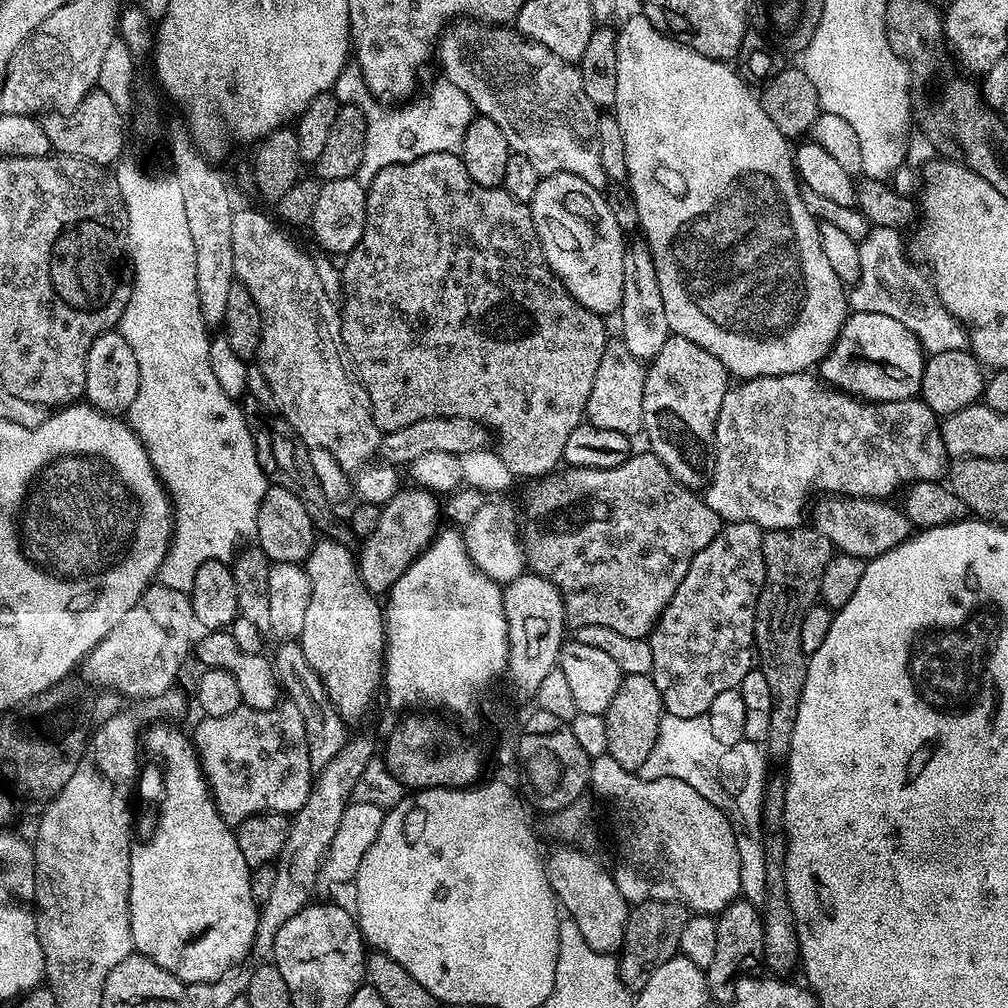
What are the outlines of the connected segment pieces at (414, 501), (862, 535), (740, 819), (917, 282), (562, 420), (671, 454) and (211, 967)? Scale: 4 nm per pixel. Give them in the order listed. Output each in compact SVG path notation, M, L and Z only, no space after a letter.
M401 490L396 493L396 497L389 504L383 505L380 510L380 517L378 518L378 526L361 543L364 545L361 546L360 552L358 548L360 577L366 588L374 594L387 593L391 589L393 582L398 578L402 578L402 574L406 574L408 567L427 550L428 545L438 535L436 523L440 520L440 504L436 500L439 499L428 490L415 491L407 492L407 490Z
M824 494L813 501L810 508L810 516L812 512L810 522L837 551L870 561L900 545L912 534L914 525L903 509L889 504L889 501L875 497Z
M667 714L660 717L660 730L654 744L654 750L650 750L650 758L642 762L639 771L644 779L654 778L682 778L694 790L698 790L710 802L721 808L732 828L736 831L736 845L740 855L740 890L745 899L750 899L753 904L760 906L768 898L768 879L766 878L766 858L764 857L764 791L760 788L760 758L766 754L765 749L758 743L754 748L748 748L748 740L741 740L744 748L737 744L718 742L714 738L714 730L710 726L707 715L694 718L680 718Z
M878 224L871 227L859 243L860 271L848 292L851 311L890 314L892 318L898 318L902 326L906 326L919 338L920 345L928 354L967 349L969 342L964 325L953 318L950 310L946 310L936 293L931 275L915 259L912 261L904 253L904 240L900 235L899 229Z
M456 152L426 154L414 162L386 166L386 170L379 172L367 185L366 191L366 230L358 246L354 246L345 259L348 261L344 264L344 308L342 304L339 318L344 347L350 353L354 368L356 363L355 371L360 384L369 394L374 422L385 434L436 416L460 417L485 425L496 436L500 435L498 453L516 478L543 478L555 473L559 469L556 467L561 467L564 459L566 441L585 419L584 411L598 374L598 362L602 362L610 333L604 329L605 321L580 305L552 272L536 233L531 207L525 201L514 198L502 186L478 186L478 182L470 178L463 159Z
M670 335L667 342L665 342L665 345L662 346L658 354L653 357L647 365L644 373L644 393L642 394L642 414L644 415L644 426L642 432L643 435L648 435L647 447L650 451L652 451L653 454L655 454L657 458L665 464L665 466L667 466L672 477L680 484L686 485L687 488L703 490L707 488L708 481L712 479L712 462L714 459L714 449L716 447L716 419L720 413L722 398L728 392L729 387L730 373L724 369L722 362L718 358L714 358L714 354L710 354L710 350L698 346L698 342L690 342L690 338Z
M156 722L156 725L149 732L147 729L146 738L147 741L148 738L150 740L151 751L168 756L168 792L172 792L172 800L168 800L168 808L164 808L164 824L160 824L160 836L156 836L156 844L148 844L148 848L144 848L144 852L140 852L140 856L132 856L130 862L132 943L139 955L150 958L158 966L162 966L167 972L177 976L179 980L183 980L185 985L201 984L207 980L217 980L227 976L237 966L243 965L240 963L247 958L248 952L250 956L256 943L260 913L258 901L252 894L253 869L248 867L246 858L238 846L235 831L220 817L220 809L216 806L214 793L208 783L202 761L196 755L193 737L191 735L183 736L172 724L160 723L164 722Z

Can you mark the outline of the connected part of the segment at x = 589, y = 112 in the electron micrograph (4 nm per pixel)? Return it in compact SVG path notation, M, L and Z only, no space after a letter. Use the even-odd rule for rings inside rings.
M471 18L457 19L443 33L438 44L438 60L439 56L444 67L443 79L458 86L458 90L470 98L473 109L479 115L494 121L498 130L506 134L509 149L530 158L534 170L538 170L541 177L569 172L598 189L609 183L600 153L601 113L596 104L586 98L580 69L575 63L558 58L558 54L546 50L546 46L526 39L515 27L485 24Z

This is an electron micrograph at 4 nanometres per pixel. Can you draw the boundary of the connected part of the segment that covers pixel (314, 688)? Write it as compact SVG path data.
M292 642L281 643L279 647L276 656L274 655L276 674L290 703L298 706L298 714L302 714L310 750L310 766L313 773L319 774L326 766L330 766L330 762L334 762L334 758L342 750L344 743L349 740L349 725L333 706L324 683L320 680L320 675L312 669L303 650Z

